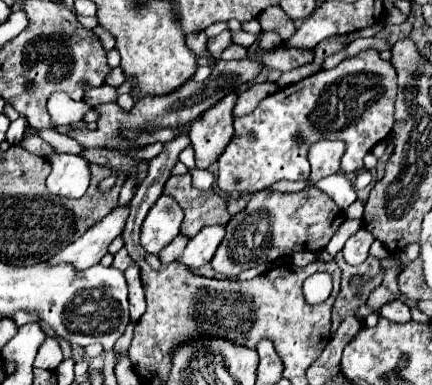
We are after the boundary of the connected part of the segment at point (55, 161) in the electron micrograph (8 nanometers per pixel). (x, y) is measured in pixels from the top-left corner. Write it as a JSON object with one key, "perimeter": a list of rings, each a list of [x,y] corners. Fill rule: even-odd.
{"perimeter":[[[53,154],[49,156],[51,174],[47,178],[47,188],[55,196],[81,198],[87,192],[91,172],[89,162],[73,154]]]}

